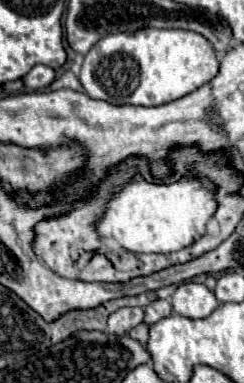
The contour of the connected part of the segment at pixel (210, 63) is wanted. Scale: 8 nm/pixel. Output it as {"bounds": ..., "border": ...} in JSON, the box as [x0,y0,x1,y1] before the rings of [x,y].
{"bounds":[79,30,219,106],"border":[[[137,30],[131,34],[109,34],[99,40],[81,66],[79,82],[87,96],[117,106],[161,106],[179,100],[207,84],[219,72],[213,46],[201,34],[189,30]]]}

